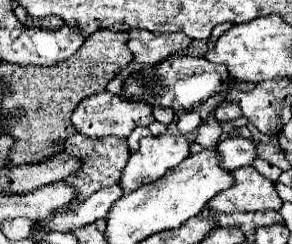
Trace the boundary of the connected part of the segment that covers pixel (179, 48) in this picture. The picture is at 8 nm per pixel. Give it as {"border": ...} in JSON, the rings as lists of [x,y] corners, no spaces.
{"border":[[[133,29],[133,31],[129,31],[129,35],[131,35],[131,39],[127,45],[133,51],[133,61],[131,61],[131,65],[127,65],[127,69],[123,73],[119,73],[107,85],[109,93],[121,93],[123,81],[131,73],[143,71],[147,67],[155,67],[155,65],[163,63],[165,59],[169,59],[171,55],[185,55],[189,45],[191,45],[191,39],[187,39],[183,33],[159,35],[159,33]]]}

